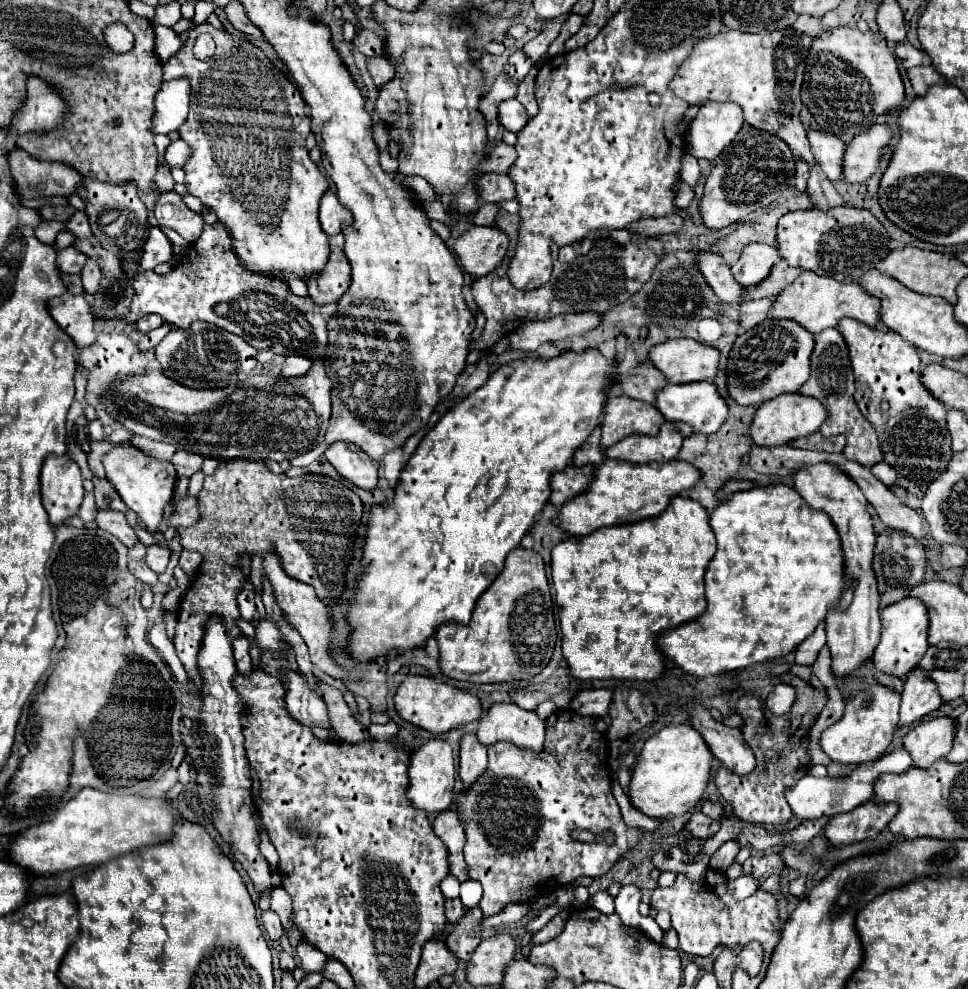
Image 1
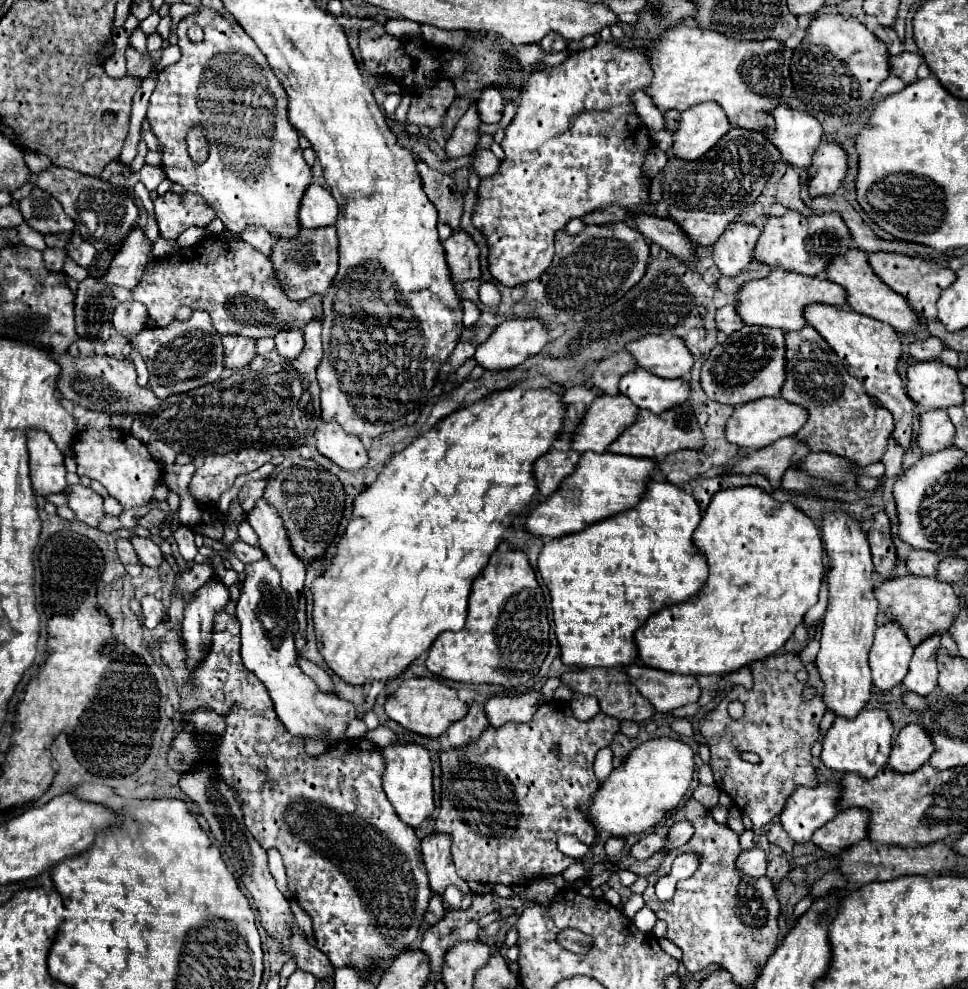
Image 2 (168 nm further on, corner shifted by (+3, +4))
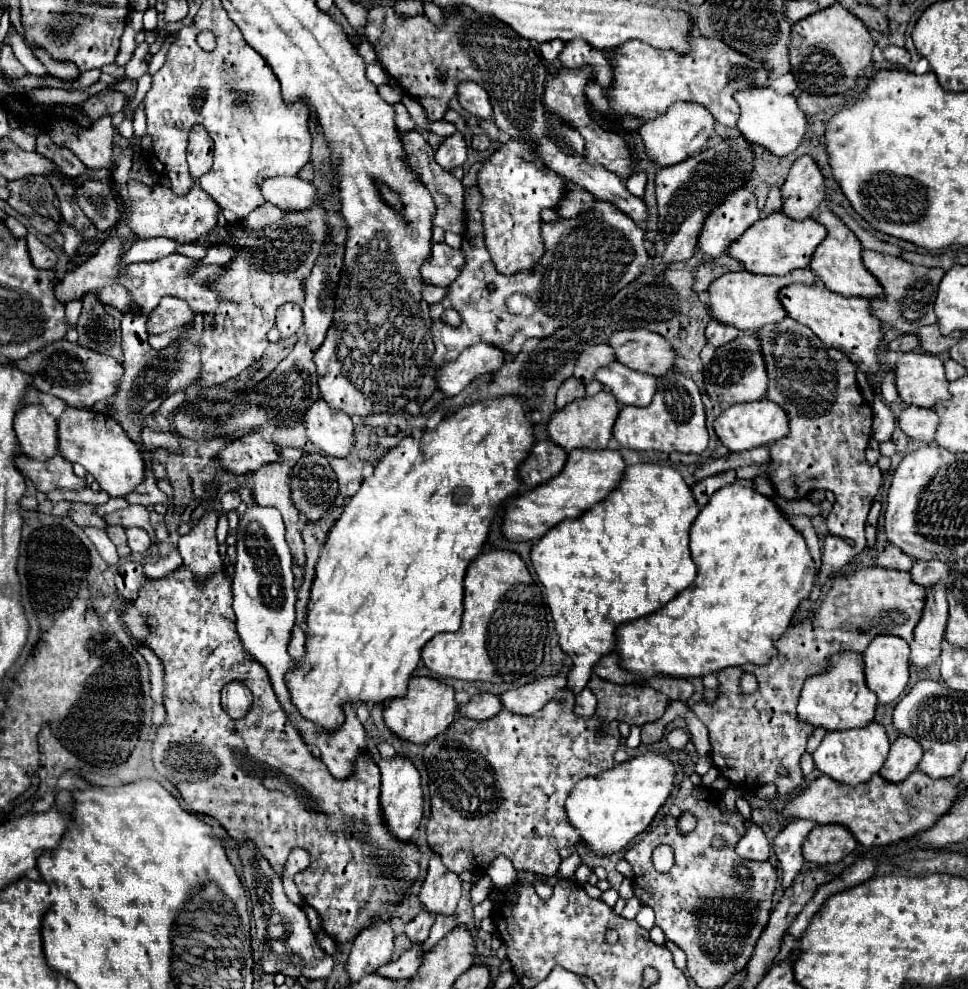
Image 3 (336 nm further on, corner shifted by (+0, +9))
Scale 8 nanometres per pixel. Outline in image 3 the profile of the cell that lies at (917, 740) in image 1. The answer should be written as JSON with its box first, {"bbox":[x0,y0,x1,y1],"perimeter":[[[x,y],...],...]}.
{"bbox":[879,736,923,784],"perimeter":[[[899,736],[889,750],[889,756],[885,760],[885,764],[881,766],[879,774],[883,780],[897,784],[903,782],[911,772],[915,772],[919,760],[923,756],[921,746],[907,736]]]}

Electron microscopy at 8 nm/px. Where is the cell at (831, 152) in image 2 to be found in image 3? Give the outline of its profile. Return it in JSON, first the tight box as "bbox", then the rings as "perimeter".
{"bbox":[781,156,825,220],"perimeter":[[[801,156],[791,166],[787,180],[781,186],[783,214],[793,220],[805,220],[813,216],[825,196],[825,180],[819,166],[809,156]]]}

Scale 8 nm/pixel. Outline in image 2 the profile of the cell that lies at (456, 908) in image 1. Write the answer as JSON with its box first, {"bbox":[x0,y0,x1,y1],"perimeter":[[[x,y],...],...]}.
{"bbox":[426,895,446,925],"perimeter":[[[432,895],[430,899],[430,905],[428,905],[428,911],[426,911],[426,923],[428,925],[436,925],[442,917],[444,917],[446,909],[444,909],[444,901],[440,895]]]}

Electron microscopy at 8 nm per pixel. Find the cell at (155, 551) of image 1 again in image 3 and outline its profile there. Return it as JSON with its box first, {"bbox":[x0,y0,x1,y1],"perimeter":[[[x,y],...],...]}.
{"bbox":[127,528,151,554],"perimeter":[[[127,528],[127,544],[133,554],[145,554],[151,548],[151,538],[143,528]]]}

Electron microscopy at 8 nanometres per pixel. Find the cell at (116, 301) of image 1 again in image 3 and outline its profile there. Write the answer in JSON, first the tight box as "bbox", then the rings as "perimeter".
{"bbox":[75,294,117,354],"perimeter":[[[93,294],[83,296],[83,310],[75,328],[79,332],[79,346],[95,352],[105,354],[117,340],[113,316],[109,316],[105,306]]]}

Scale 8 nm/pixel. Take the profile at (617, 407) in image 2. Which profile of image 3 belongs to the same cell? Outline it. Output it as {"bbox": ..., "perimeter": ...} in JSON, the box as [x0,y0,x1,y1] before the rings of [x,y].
{"bbox":[547,392,619,452],"perimeter":[[[599,392],[591,398],[589,396],[579,398],[579,402],[571,402],[563,410],[557,410],[547,422],[547,432],[549,432],[549,438],[557,446],[563,446],[565,452],[571,452],[575,448],[603,450],[603,448],[607,448],[607,442],[611,438],[611,430],[617,420],[617,414],[619,414],[619,404],[617,404],[615,396]]]}

